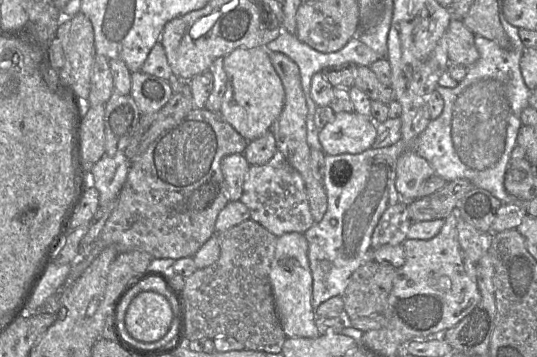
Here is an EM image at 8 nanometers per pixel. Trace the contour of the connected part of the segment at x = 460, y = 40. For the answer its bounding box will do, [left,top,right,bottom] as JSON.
[444,17,479,67]

